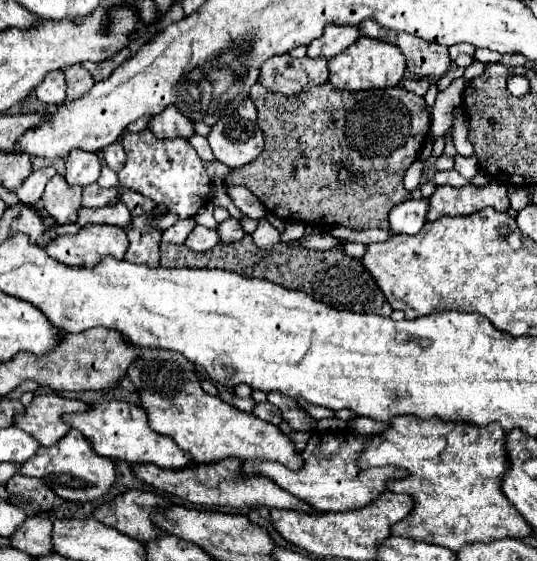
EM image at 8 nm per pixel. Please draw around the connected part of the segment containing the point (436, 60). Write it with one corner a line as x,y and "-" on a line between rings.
364,20
360,26
360,34
396,44
406,58
410,74
414,74
416,78
440,78
450,68
448,48
436,42
426,42
422,38
416,38
414,34
396,34
392,30
378,28
374,20

